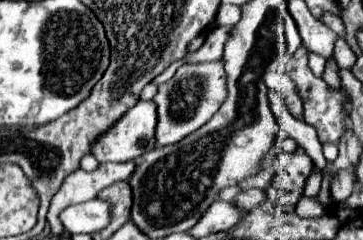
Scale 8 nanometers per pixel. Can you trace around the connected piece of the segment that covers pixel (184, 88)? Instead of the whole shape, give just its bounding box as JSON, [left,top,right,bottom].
[153,61,227,147]

